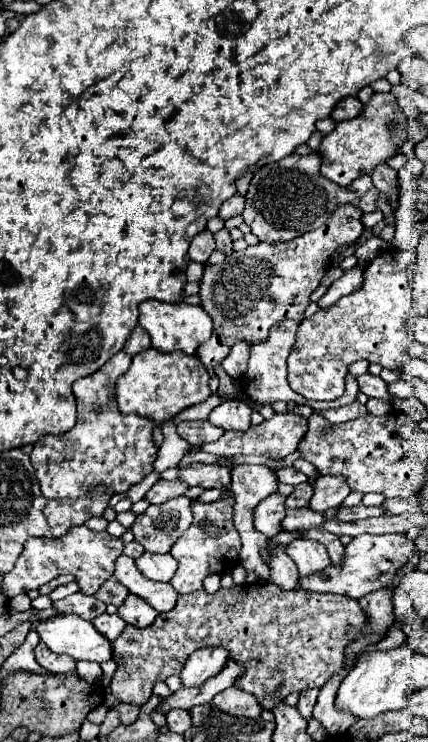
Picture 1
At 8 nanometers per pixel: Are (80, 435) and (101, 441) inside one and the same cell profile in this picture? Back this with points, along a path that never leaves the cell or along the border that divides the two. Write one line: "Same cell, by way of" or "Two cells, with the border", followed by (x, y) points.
Same cell, by way of (91, 440)

